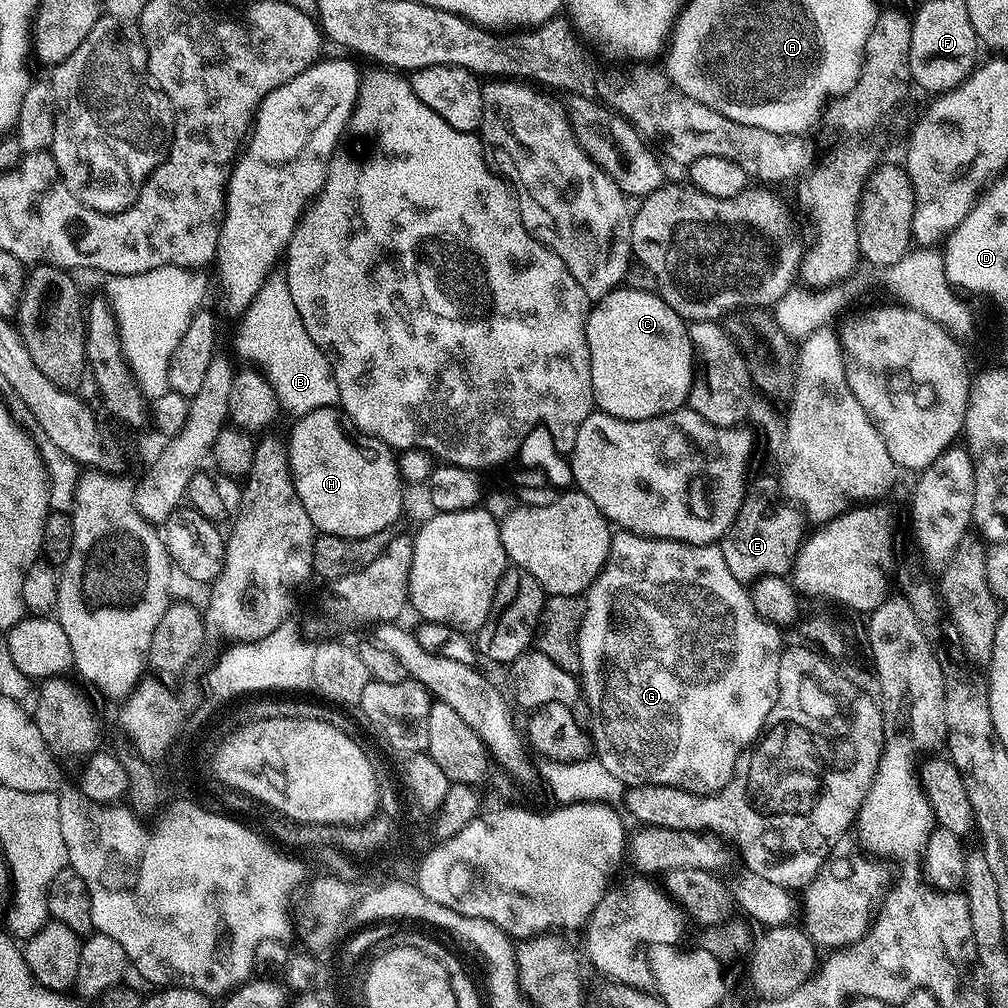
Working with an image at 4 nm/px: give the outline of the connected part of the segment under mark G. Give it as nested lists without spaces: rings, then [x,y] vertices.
[[[617,531],[612,538],[610,554],[598,578],[588,587],[586,607],[578,636],[580,650],[579,683],[582,696],[588,700],[592,711],[590,735],[594,745],[594,756],[603,766],[621,780],[625,786],[633,784],[661,784],[674,786],[699,796],[716,792],[734,774],[736,759],[755,744],[764,730],[770,710],[778,698],[778,662],[782,651],[781,629],[766,622],[754,610],[751,591],[730,574],[726,558],[722,558],[719,543],[683,544],[677,540],[654,540],[651,536],[635,536],[632,532]]]

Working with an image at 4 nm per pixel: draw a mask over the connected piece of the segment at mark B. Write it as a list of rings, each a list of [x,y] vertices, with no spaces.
[[[269,279],[244,313],[244,322],[236,336],[235,355],[251,362],[271,381],[285,413],[305,416],[319,408],[330,408],[340,403],[338,382],[334,382],[332,367],[324,351],[306,334],[298,306],[290,298],[287,279]]]

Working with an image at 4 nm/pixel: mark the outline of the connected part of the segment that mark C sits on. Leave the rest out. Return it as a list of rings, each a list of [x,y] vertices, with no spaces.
[[[627,286],[616,288],[610,295],[591,305],[584,329],[586,342],[590,346],[592,395],[599,411],[623,420],[645,420],[687,405],[694,379],[694,357],[688,324],[660,295]]]

